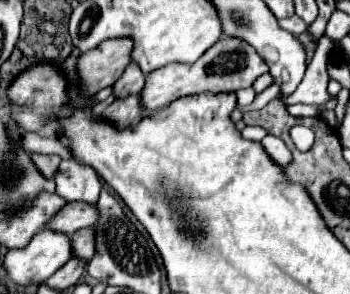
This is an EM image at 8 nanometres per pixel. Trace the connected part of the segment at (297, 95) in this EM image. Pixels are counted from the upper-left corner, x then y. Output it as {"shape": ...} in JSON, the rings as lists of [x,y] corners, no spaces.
{"shape":[[[324,35],[319,40],[316,52],[308,64],[308,72],[304,76],[304,80],[300,82],[300,86],[296,88],[296,92],[292,96],[282,96],[282,102],[286,106],[296,104],[296,102],[304,102],[304,104],[314,104],[314,106],[322,106],[326,102],[330,102],[332,96],[326,90],[328,84],[327,62],[334,47],[334,42],[328,36]]]}

